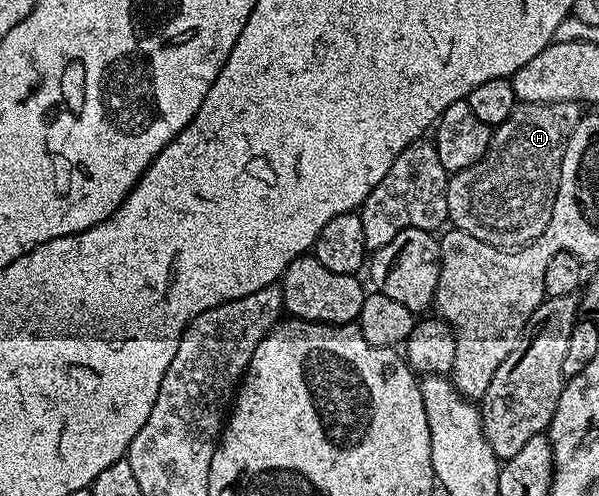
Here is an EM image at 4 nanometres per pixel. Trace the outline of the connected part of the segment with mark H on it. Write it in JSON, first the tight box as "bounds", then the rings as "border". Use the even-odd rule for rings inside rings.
{"bounds":[447,102,583,248],"border":[[[523,102],[520,103],[511,112],[511,116],[507,116],[507,120],[503,120],[503,124],[499,124],[493,130],[493,142],[489,145],[489,150],[481,161],[476,162],[474,166],[468,166],[462,170],[456,171],[449,179],[449,187],[447,188],[447,212],[449,213],[448,221],[452,223],[458,230],[465,230],[471,236],[475,236],[475,240],[483,240],[492,246],[500,246],[502,248],[516,248],[518,246],[526,246],[529,242],[534,242],[541,233],[547,228],[547,224],[551,220],[551,208],[555,204],[555,196],[559,188],[559,180],[561,179],[561,161],[565,155],[565,149],[569,143],[569,138],[575,132],[575,128],[579,124],[579,120],[583,117],[583,106],[579,102]]]}

